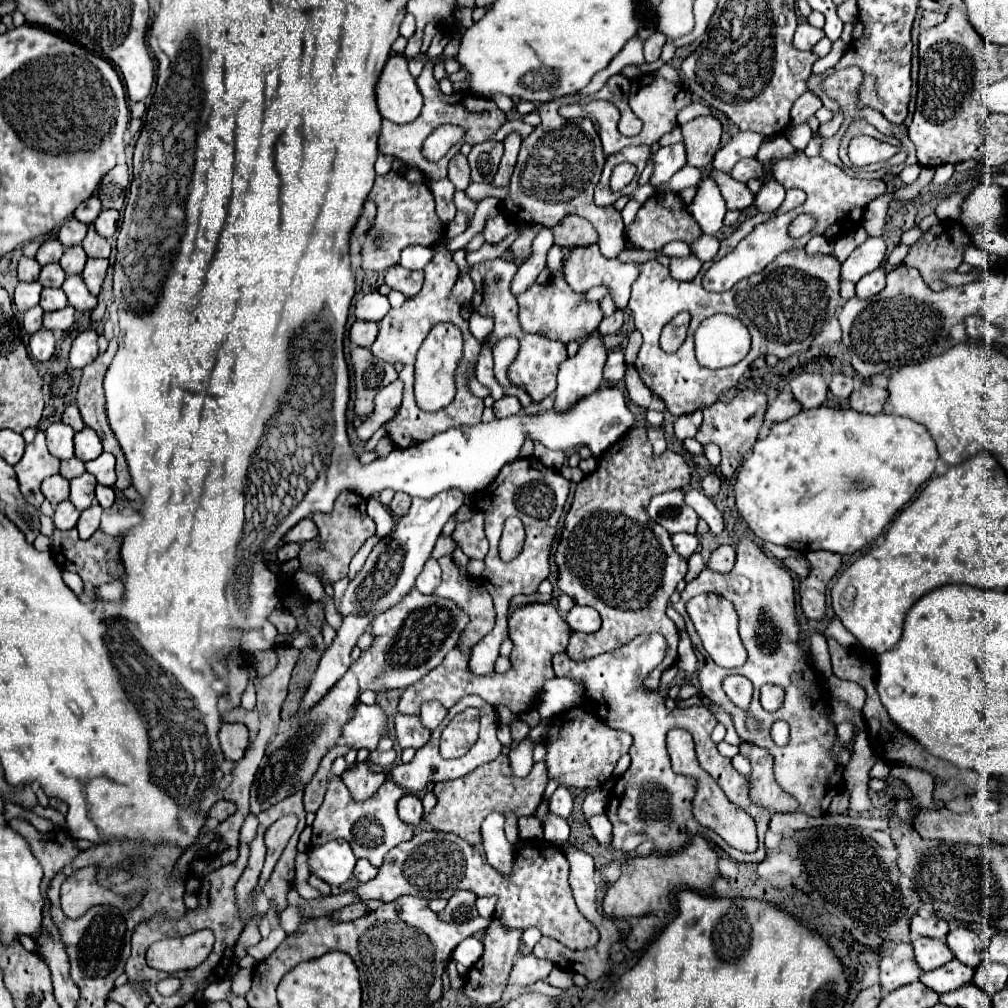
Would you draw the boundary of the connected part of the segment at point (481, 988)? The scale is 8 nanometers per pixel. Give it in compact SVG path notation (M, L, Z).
M492 921L488 931L486 931L486 937L484 937L484 955L476 961L476 965L468 971L466 975L466 981L464 981L464 993L474 999L480 1007L488 1007L496 1001L500 1001L504 989L506 989L506 979L508 979L508 973L514 965L514 959L516 959L516 953L518 953L518 947L520 947L520 937L522 933L520 931L510 931L510 929L504 929L500 921Z

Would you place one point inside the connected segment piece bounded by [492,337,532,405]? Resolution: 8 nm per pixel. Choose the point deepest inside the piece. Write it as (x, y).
(505, 349)

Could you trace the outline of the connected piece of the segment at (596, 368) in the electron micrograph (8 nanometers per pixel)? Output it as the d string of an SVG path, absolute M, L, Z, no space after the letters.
M592 333L586 337L574 357L568 357L558 367L558 387L554 409L566 409L578 399L590 395L602 385L602 369L606 363L604 335Z

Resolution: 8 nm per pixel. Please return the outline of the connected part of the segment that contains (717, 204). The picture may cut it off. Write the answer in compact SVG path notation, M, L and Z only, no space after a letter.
M712 171L704 173L704 177L698 185L696 197L688 205L688 211L696 219L696 223L700 225L702 233L706 233L706 235L714 235L722 227L726 203L720 195L720 189L716 185Z

